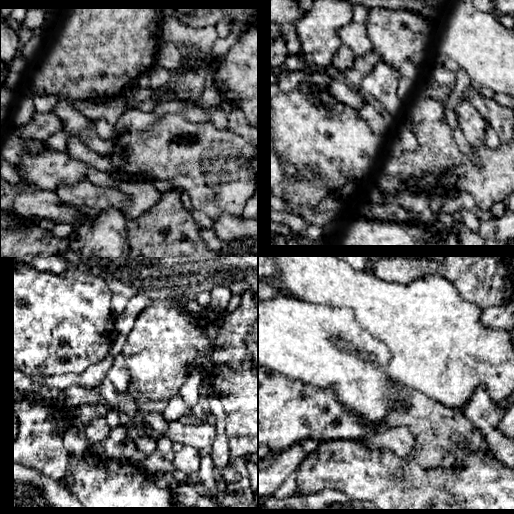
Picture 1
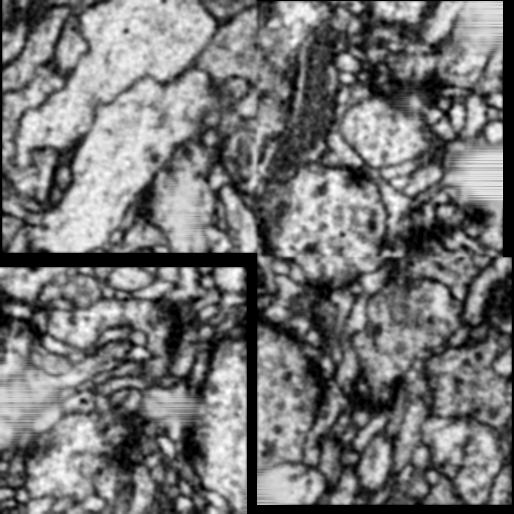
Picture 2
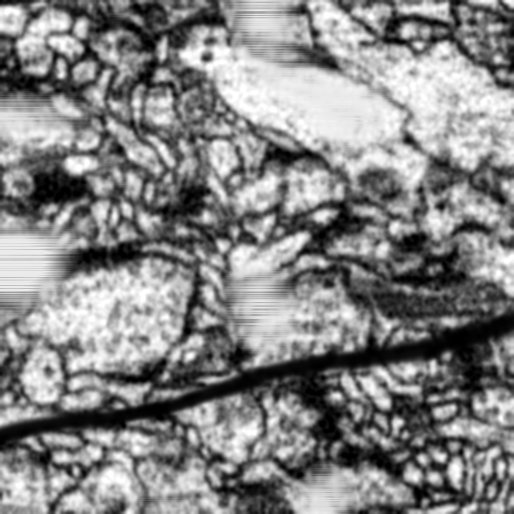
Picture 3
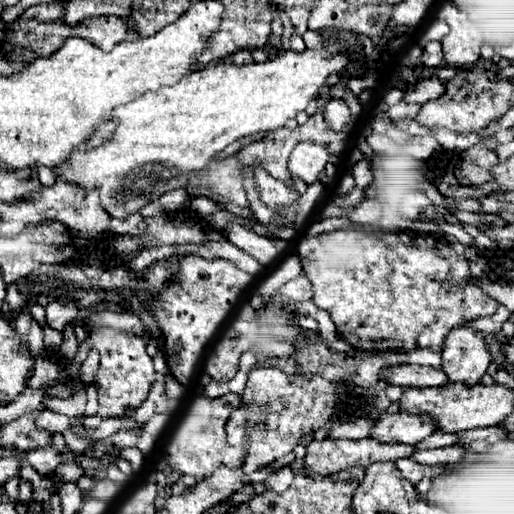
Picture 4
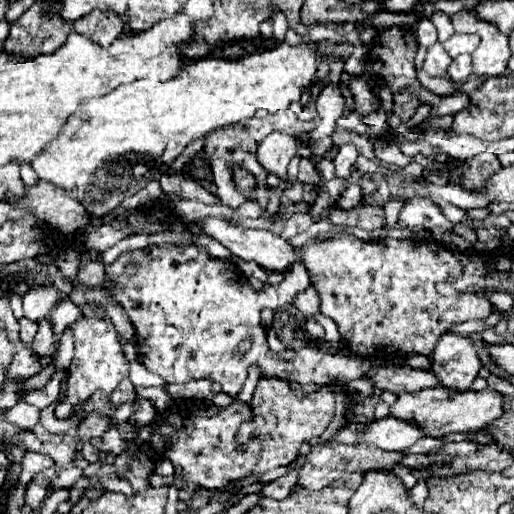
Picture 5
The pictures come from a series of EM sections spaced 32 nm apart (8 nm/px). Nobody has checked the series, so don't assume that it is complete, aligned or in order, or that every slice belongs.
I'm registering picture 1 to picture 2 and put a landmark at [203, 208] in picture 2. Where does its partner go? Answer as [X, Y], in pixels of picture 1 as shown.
[272, 435]

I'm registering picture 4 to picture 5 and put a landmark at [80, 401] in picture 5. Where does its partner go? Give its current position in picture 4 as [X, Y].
[110, 412]

